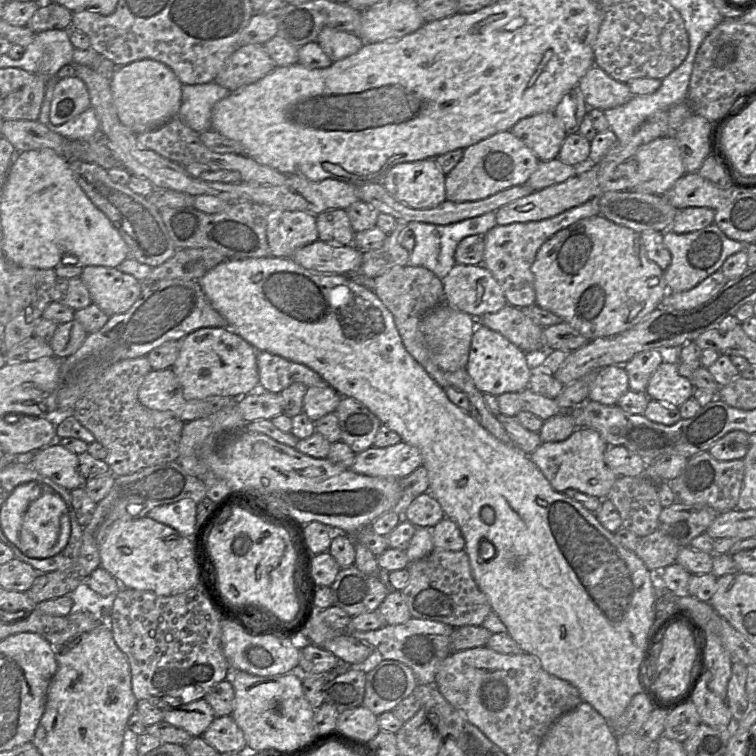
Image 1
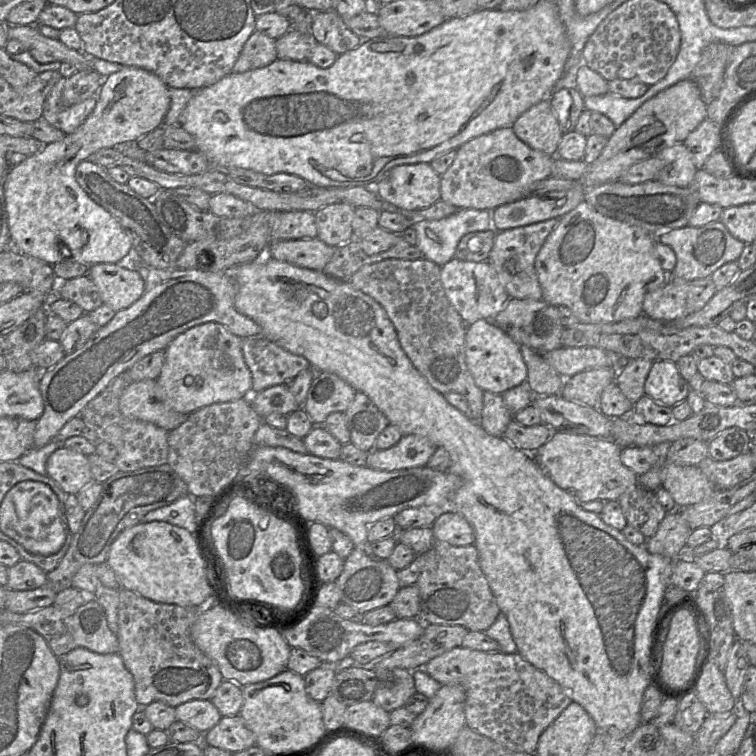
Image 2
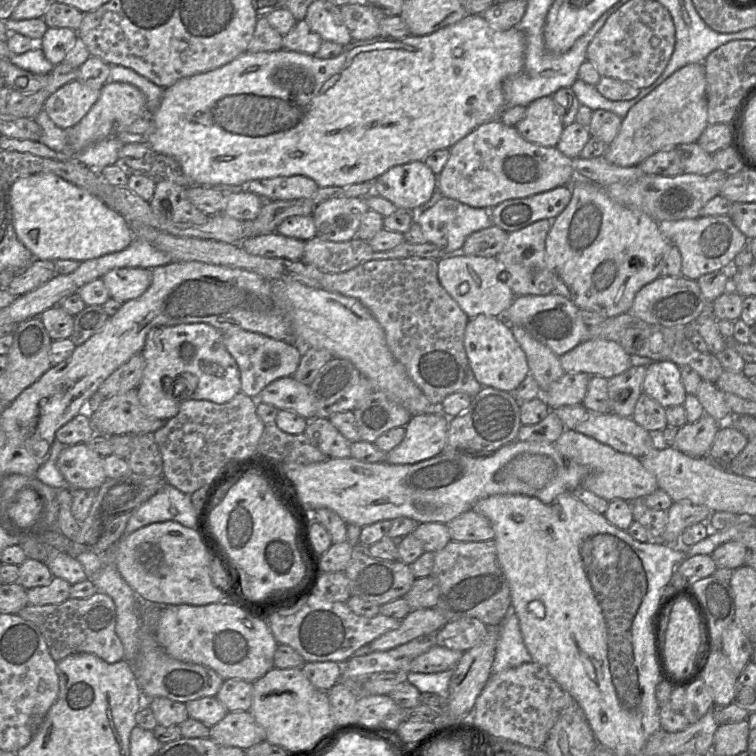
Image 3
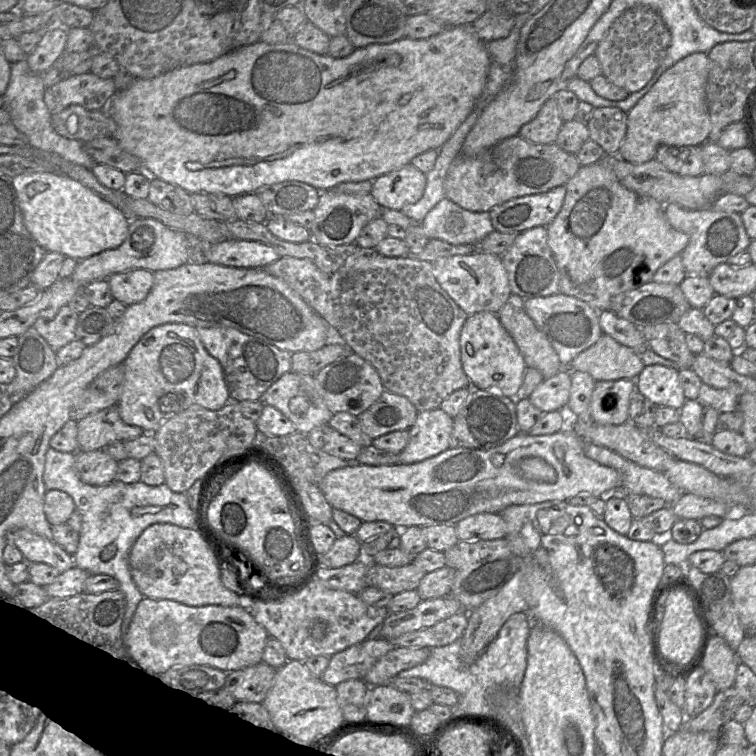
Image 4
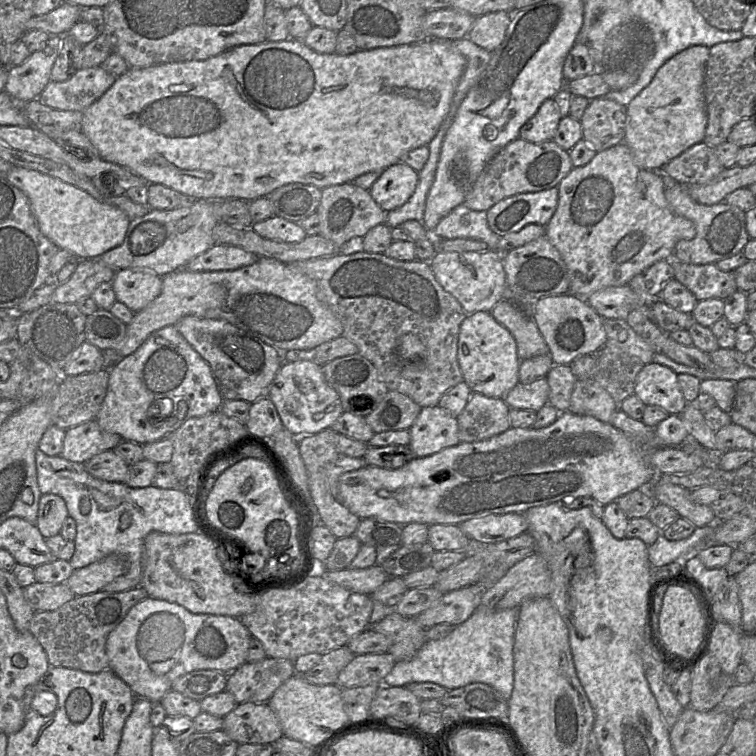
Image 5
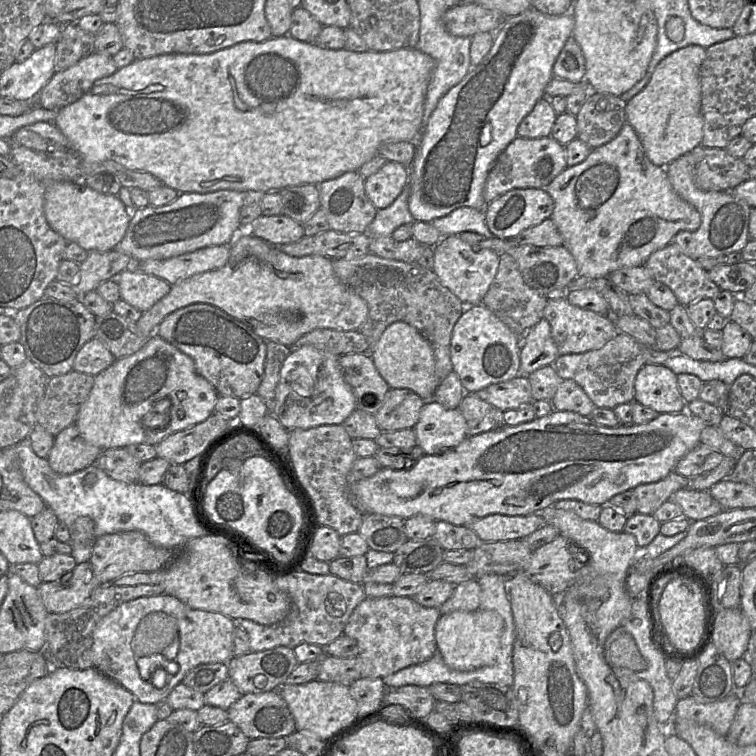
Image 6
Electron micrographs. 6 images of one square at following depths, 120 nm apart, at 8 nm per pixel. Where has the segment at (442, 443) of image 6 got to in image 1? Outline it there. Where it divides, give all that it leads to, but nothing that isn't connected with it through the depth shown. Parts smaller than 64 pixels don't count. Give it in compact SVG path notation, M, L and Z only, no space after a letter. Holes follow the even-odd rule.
M400 441L388 447L372 446L357 453L350 469L368 476L403 478L421 465L420 450Z

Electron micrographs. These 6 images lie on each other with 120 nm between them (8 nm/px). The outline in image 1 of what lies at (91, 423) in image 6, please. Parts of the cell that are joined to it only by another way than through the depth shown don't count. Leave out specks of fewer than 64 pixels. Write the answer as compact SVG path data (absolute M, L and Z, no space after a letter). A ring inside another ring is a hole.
M207 327L195 330L180 340L180 350L172 370L186 400L209 396L243 397L259 384L257 350L228 328Z

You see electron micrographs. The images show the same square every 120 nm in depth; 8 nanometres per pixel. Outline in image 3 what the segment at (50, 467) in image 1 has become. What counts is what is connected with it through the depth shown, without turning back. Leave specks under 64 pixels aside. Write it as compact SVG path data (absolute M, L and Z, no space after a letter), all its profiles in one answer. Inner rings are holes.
M85 443L65 446L56 467L72 490L97 490L107 479L103 458Z

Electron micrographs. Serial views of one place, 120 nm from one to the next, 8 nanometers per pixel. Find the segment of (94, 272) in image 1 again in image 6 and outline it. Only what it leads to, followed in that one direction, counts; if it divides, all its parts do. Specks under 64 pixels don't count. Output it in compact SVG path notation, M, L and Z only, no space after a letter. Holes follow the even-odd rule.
M133 267L123 271L117 282L121 299L142 313L152 308L171 289L163 279L135 270Z

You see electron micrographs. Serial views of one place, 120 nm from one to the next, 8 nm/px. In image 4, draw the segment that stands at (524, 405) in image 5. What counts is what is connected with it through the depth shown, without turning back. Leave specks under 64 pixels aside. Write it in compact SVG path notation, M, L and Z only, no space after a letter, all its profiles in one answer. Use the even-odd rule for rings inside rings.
M561 369L550 378L544 379L528 397L542 412L565 410L571 389L570 370Z

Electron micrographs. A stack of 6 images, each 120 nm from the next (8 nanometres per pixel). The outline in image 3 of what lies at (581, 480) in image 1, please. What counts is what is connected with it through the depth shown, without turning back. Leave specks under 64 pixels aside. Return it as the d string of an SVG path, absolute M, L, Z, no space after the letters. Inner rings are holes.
M566 429L554 444L562 456L590 469L581 487L607 501L623 499L631 502L643 499L659 489L655 476L642 465L637 457L619 452L592 437Z

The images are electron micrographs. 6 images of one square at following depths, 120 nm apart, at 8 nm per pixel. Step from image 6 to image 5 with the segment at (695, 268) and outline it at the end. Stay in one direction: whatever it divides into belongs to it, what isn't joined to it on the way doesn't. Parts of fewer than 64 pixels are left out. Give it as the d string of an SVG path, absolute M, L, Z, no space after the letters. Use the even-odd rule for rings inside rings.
M674 253L673 257L671 257L670 259L670 262L674 270L673 278L681 282L684 286L686 286L694 294L698 301L711 298L725 299L738 290L733 271L722 271L716 266L715 263L688 264L675 259Z

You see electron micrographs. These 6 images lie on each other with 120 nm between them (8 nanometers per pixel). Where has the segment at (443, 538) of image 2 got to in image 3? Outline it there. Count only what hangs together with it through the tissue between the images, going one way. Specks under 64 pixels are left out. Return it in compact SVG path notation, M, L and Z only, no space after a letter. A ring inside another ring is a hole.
M474 510L466 511L447 523L450 537L456 542L482 542L494 539L489 520Z

